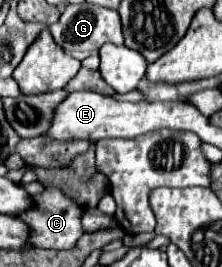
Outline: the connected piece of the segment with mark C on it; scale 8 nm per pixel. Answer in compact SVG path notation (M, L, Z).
M48 187L44 193L32 195L32 197L34 197L34 203L36 203L36 209L20 215L32 227L32 239L30 239L30 243L34 247L72 249L72 245L76 245L78 239L82 237L82 225L80 225L82 211L78 209L78 205L72 199L68 199L56 187Z

